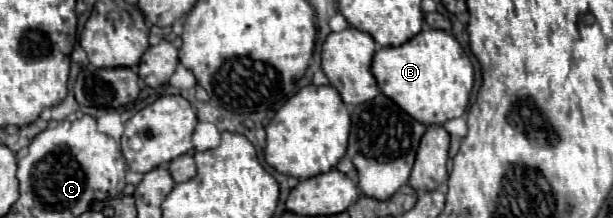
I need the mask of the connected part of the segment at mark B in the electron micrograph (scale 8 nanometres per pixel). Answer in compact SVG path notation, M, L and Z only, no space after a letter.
M431 28L421 30L397 48L379 48L373 56L371 72L385 96L427 126L445 124L451 118L463 116L475 84L473 64L455 36Z

